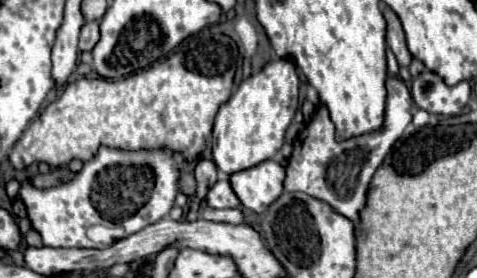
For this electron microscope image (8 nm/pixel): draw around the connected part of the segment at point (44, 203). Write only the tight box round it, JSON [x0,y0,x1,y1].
[19,147,179,247]

